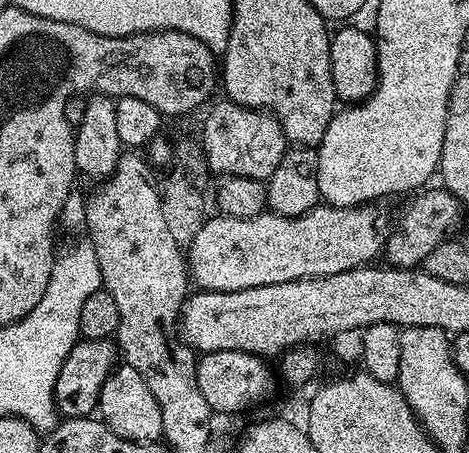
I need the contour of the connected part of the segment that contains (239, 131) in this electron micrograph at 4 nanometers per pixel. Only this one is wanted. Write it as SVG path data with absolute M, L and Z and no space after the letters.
M228 97L219 99L204 112L205 124L202 125L199 136L210 172L217 177L234 175L267 181L285 156L285 130L281 128L277 118L267 111L255 111L251 107L231 102Z

